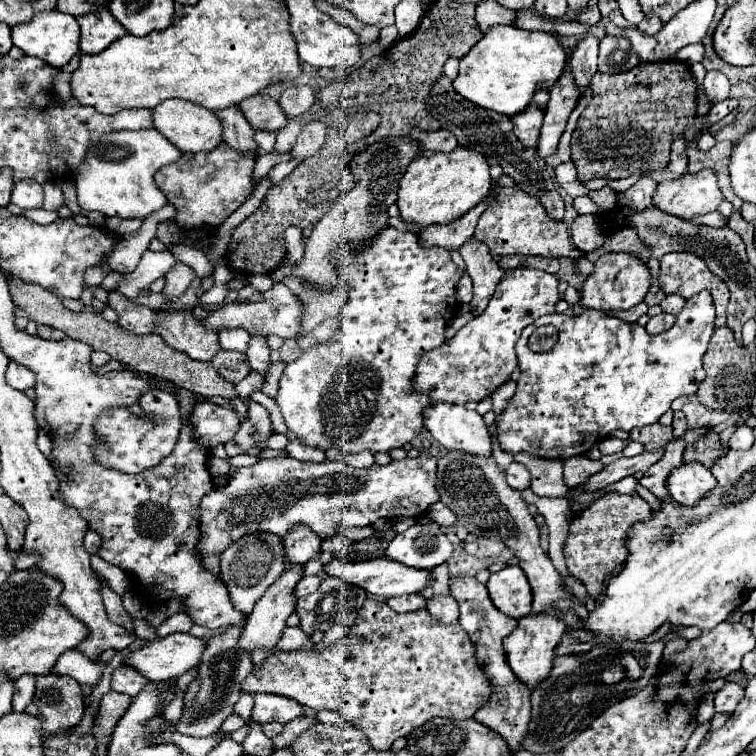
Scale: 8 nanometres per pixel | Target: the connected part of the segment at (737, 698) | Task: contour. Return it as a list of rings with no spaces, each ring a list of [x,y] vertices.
[[[726,681],[724,687],[714,697],[714,709],[718,713],[732,715],[736,711],[738,703],[742,701],[742,695],[744,695],[744,687],[742,685],[738,685],[734,681]]]

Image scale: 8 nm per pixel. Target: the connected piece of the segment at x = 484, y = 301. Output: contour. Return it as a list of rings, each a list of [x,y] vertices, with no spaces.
[[[470,237],[466,241],[466,245],[462,245],[458,251],[460,251],[464,263],[466,263],[468,275],[472,277],[474,299],[448,324],[445,331],[446,340],[451,339],[459,329],[476,315],[480,315],[482,309],[486,309],[486,305],[488,305],[488,301],[494,293],[494,285],[498,285],[498,281],[504,273],[502,267],[492,259],[488,245],[484,245],[482,241],[478,241],[474,237]]]

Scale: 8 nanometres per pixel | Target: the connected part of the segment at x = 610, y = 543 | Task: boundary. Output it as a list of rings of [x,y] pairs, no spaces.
[[[604,493],[588,509],[576,513],[576,517],[570,523],[568,539],[564,543],[564,555],[570,573],[584,583],[592,599],[600,597],[604,583],[612,575],[612,571],[626,563],[626,557],[630,555],[630,551],[626,549],[630,529],[636,523],[646,523],[650,515],[652,515],[650,505],[636,493],[634,495]]]

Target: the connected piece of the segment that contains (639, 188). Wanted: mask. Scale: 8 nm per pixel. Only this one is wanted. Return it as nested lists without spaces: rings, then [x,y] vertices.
[[[642,177],[636,185],[632,185],[621,195],[620,205],[629,205],[634,207],[636,211],[644,211],[654,207],[652,205],[652,193],[656,190],[657,182],[651,177]]]

